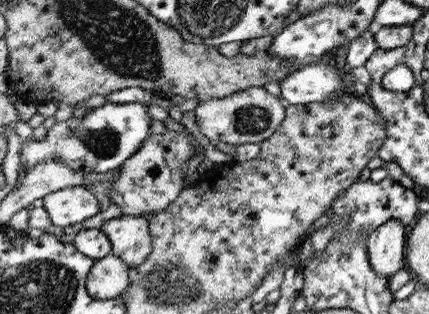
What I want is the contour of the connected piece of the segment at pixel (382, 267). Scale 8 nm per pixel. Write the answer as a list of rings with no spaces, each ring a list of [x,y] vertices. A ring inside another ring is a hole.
[[[390,219],[369,234],[368,261],[378,275],[391,278],[401,268],[407,268],[404,260],[407,233],[408,228],[400,219]]]

